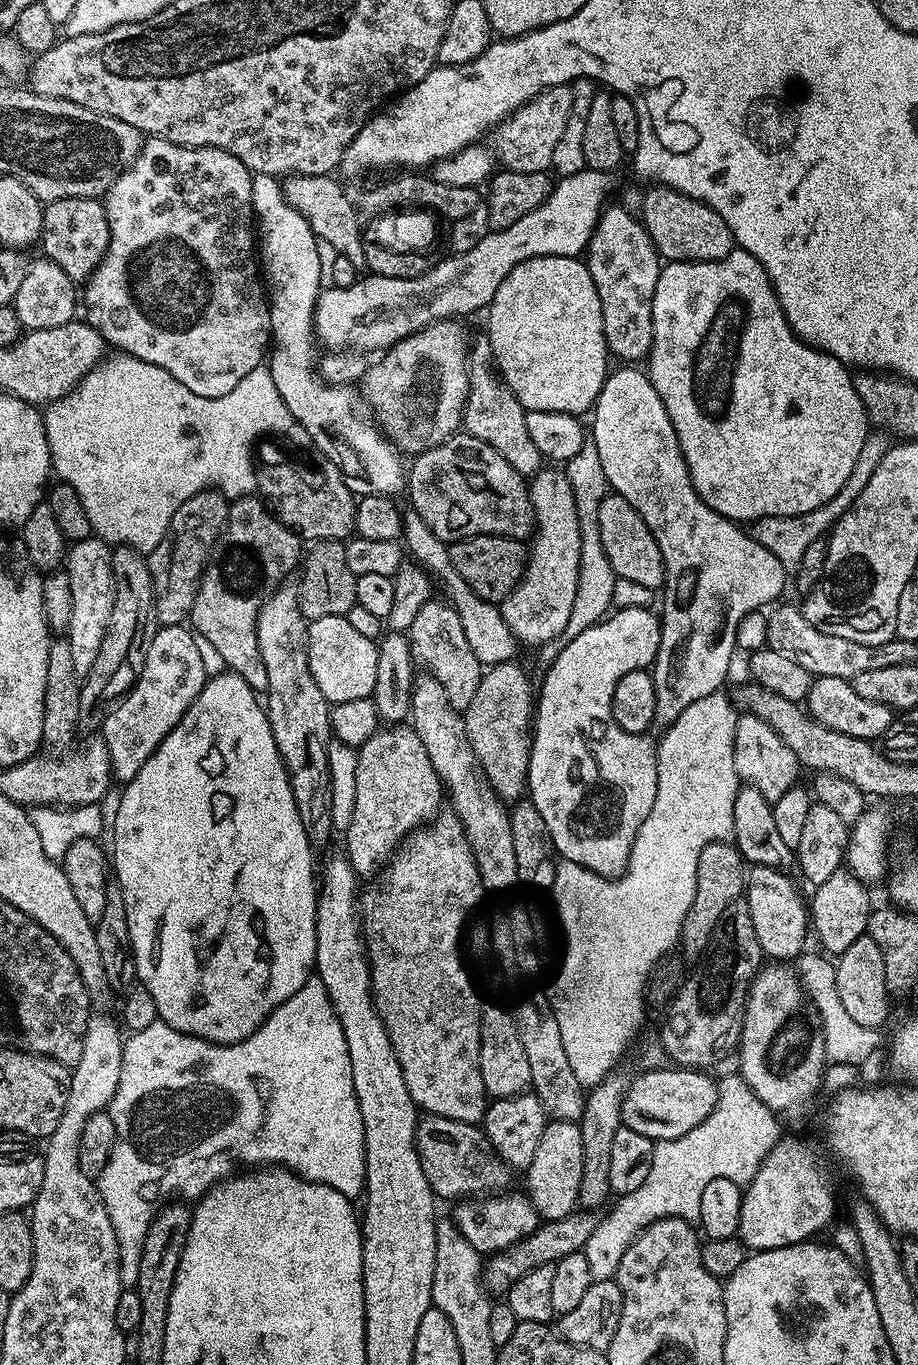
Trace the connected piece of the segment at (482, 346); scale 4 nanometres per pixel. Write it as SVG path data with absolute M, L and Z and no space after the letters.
M487 335L473 339L470 344L470 363L468 366L468 401L464 407L462 428L465 433L482 442L486 442L514 466L521 476L531 478L540 471L542 457L538 446L530 439L526 431L525 409L518 402L518 398L501 381L492 358L492 348L488 344Z

